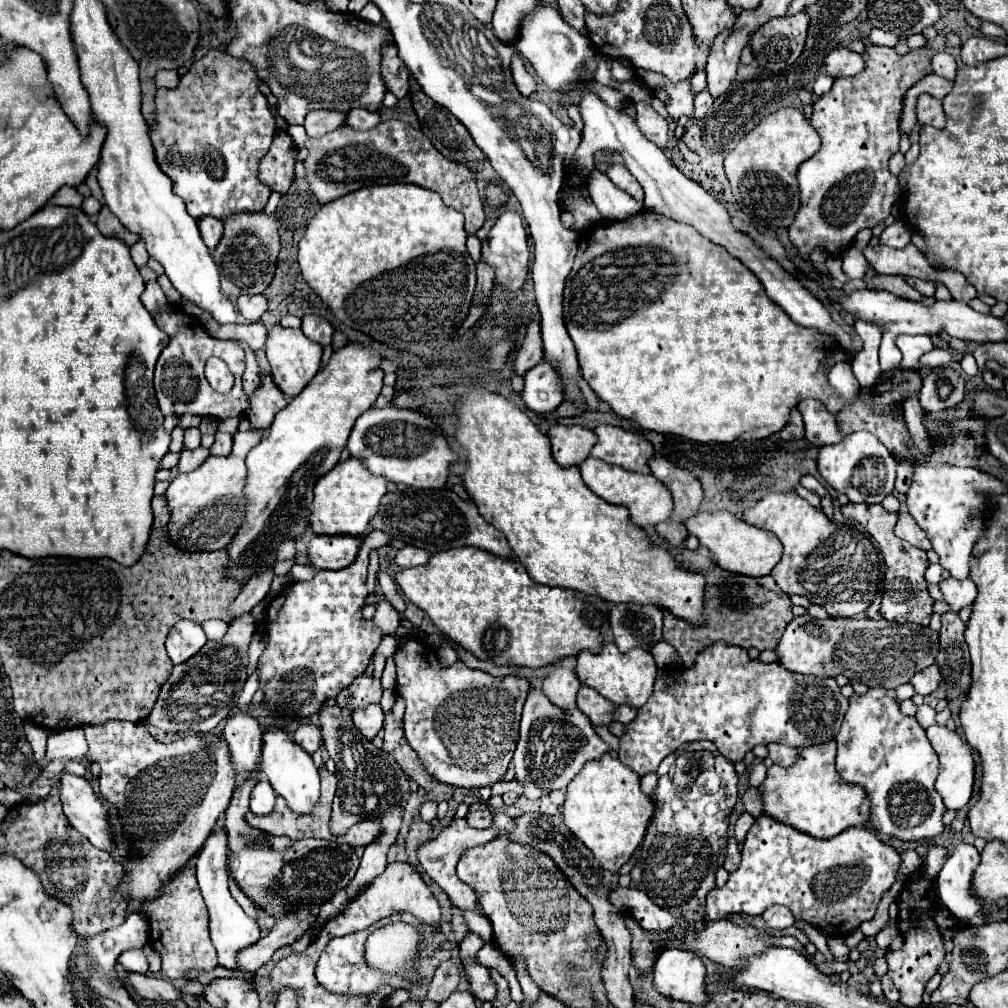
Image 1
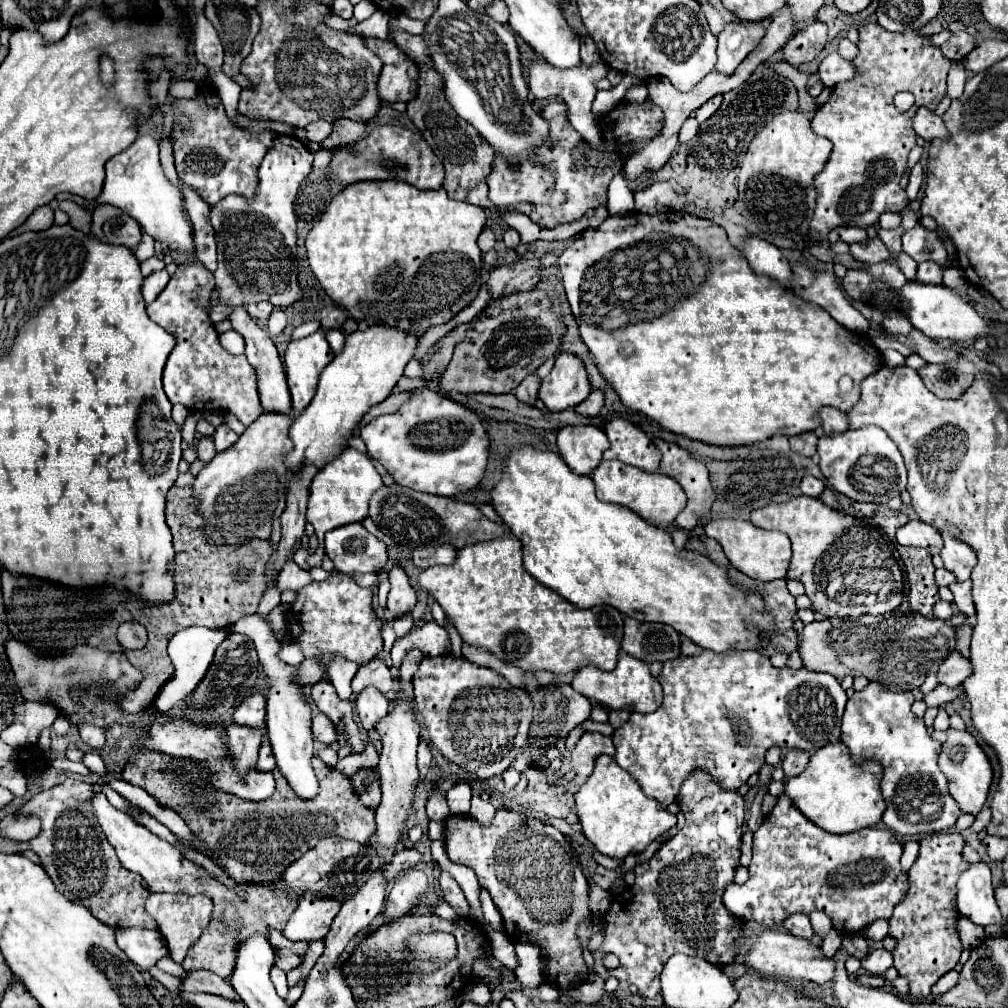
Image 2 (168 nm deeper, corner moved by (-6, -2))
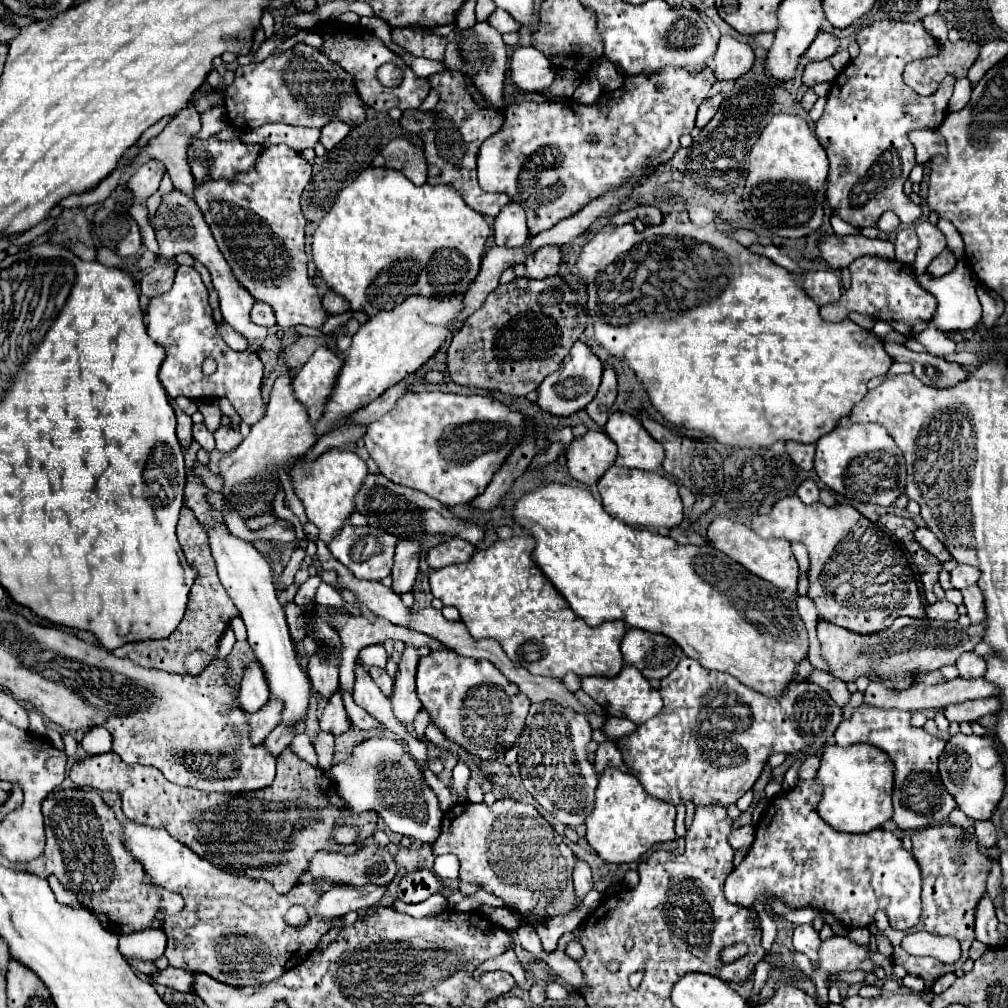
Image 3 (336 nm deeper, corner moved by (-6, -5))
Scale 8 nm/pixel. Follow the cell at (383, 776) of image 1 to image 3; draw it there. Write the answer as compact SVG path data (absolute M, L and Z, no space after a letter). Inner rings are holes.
M322 648L310 658L308 676L314 692L318 692L326 700L338 690L338 666L334 660L322 654Z

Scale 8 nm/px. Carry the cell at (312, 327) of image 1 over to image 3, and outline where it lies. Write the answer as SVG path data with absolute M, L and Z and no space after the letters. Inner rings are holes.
M330 290L330 292L326 292L326 296L322 298L322 306L324 306L324 310L326 310L330 316L344 314L344 312L348 312L348 310L350 310L350 304L348 304L342 296L334 294L332 290Z

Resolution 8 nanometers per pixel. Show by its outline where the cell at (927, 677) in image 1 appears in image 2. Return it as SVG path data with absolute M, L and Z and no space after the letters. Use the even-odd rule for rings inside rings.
M954 651L946 661L944 665L940 665L938 669L938 677L940 677L940 683L948 685L948 687L958 687L964 683L964 679L972 675L972 663L968 659L964 659L958 651Z

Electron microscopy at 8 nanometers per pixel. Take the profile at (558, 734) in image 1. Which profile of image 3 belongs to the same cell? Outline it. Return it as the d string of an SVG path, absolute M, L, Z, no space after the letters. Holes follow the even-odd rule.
M606 740L598 746L596 750L596 758L594 758L594 770L596 772L602 772L606 766L624 766L622 762L622 756L620 756L620 750L616 748L616 744L612 740Z

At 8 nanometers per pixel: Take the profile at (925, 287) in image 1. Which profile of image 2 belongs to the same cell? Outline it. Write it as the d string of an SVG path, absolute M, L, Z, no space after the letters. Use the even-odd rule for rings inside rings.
M924 261L918 265L916 281L938 285L938 283L942 283L942 273L944 273L944 265L934 263L934 261Z

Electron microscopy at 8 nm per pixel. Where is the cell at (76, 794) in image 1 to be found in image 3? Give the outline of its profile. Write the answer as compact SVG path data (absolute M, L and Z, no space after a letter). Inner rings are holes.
M128 820L120 826L126 850L142 864L150 882L178 892L186 900L184 910L164 918L162 924L168 938L164 956L170 960L172 968L204 972L230 986L260 986L300 964L314 944L330 928L340 924L340 920L324 924L314 914L314 904L322 894L316 884L298 884L292 892L282 896L264 880L232 876L212 866L160 828L140 826ZM292 906L306 908L308 922L304 926L286 924L284 914Z

